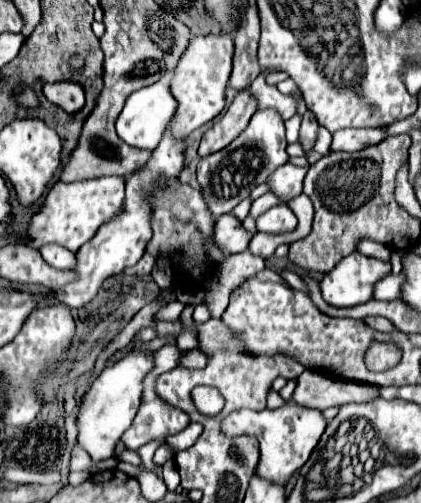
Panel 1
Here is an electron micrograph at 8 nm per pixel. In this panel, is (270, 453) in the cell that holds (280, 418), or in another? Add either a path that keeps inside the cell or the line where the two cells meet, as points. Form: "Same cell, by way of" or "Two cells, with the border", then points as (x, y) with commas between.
Same cell, by way of (275, 436)

